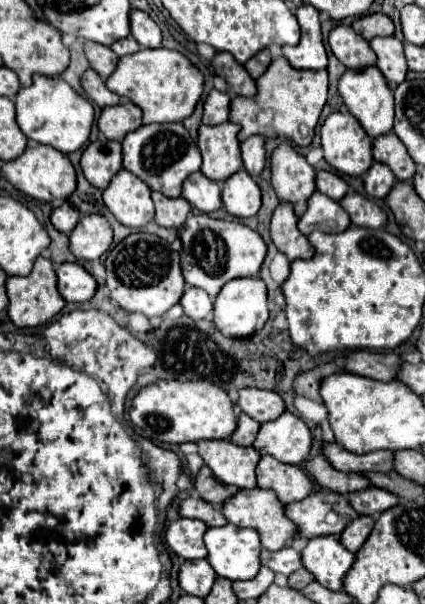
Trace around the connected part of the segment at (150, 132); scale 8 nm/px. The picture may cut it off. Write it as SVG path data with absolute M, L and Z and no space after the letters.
M146 124L130 132L122 140L122 166L168 198L178 198L182 182L200 170L200 152L192 144L188 130L182 124Z

